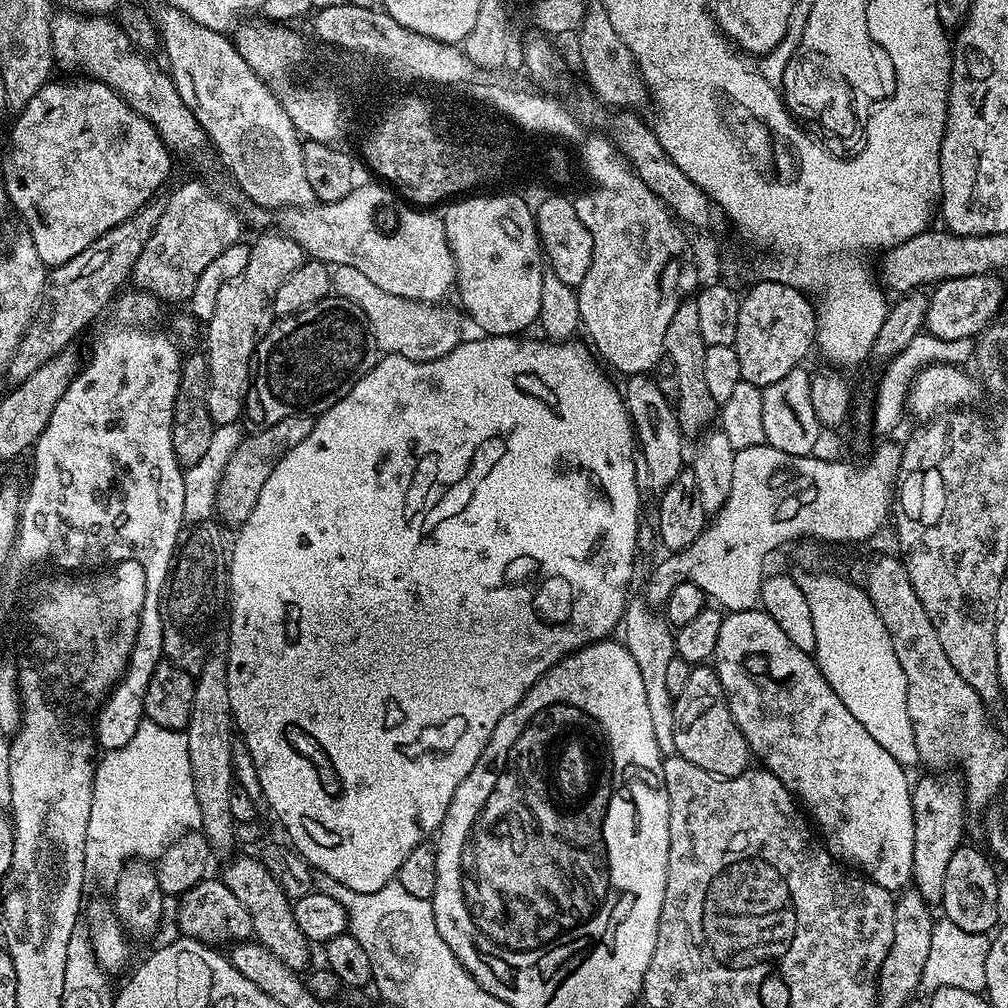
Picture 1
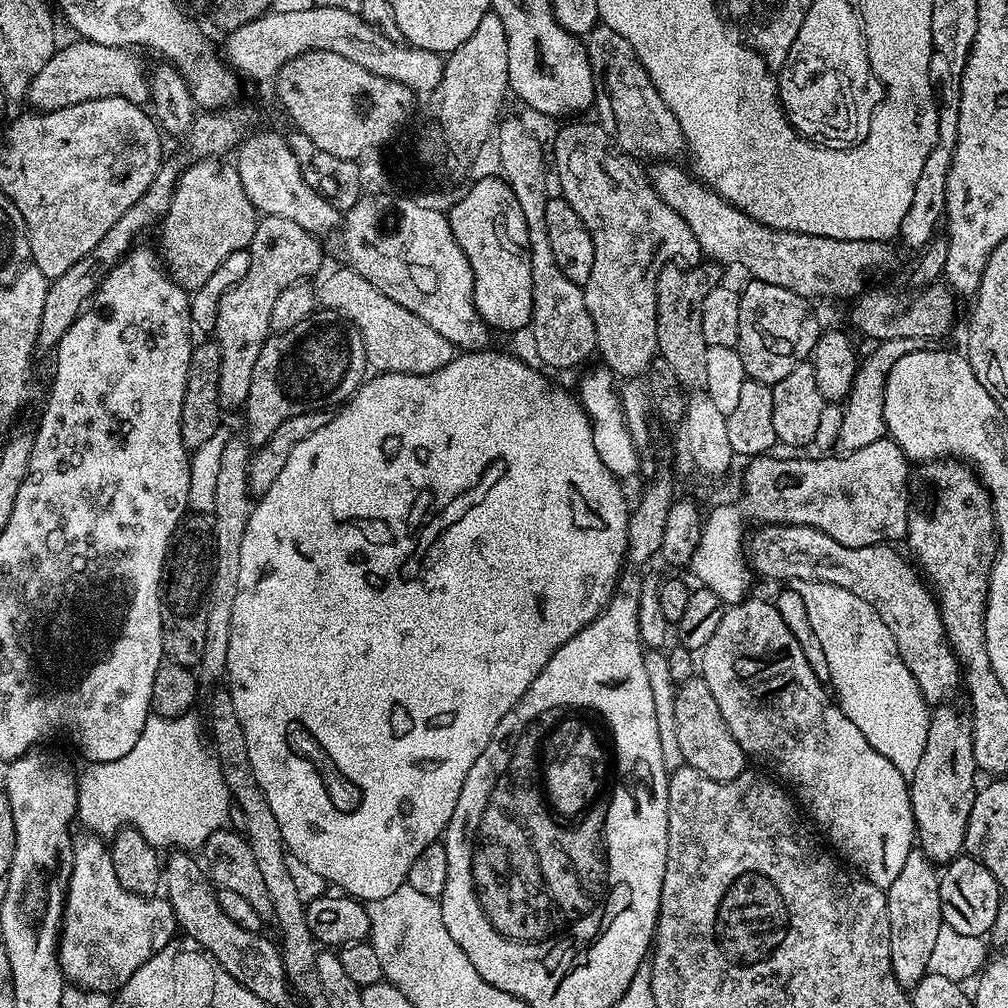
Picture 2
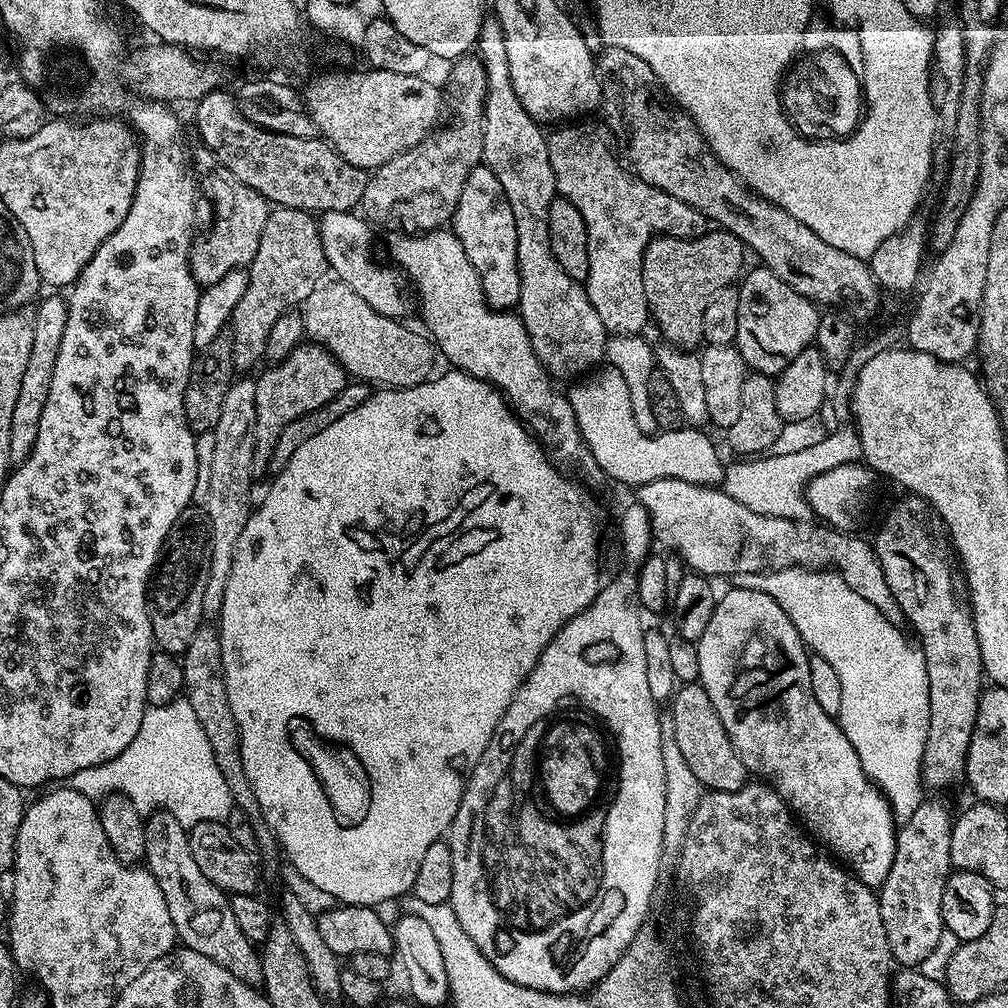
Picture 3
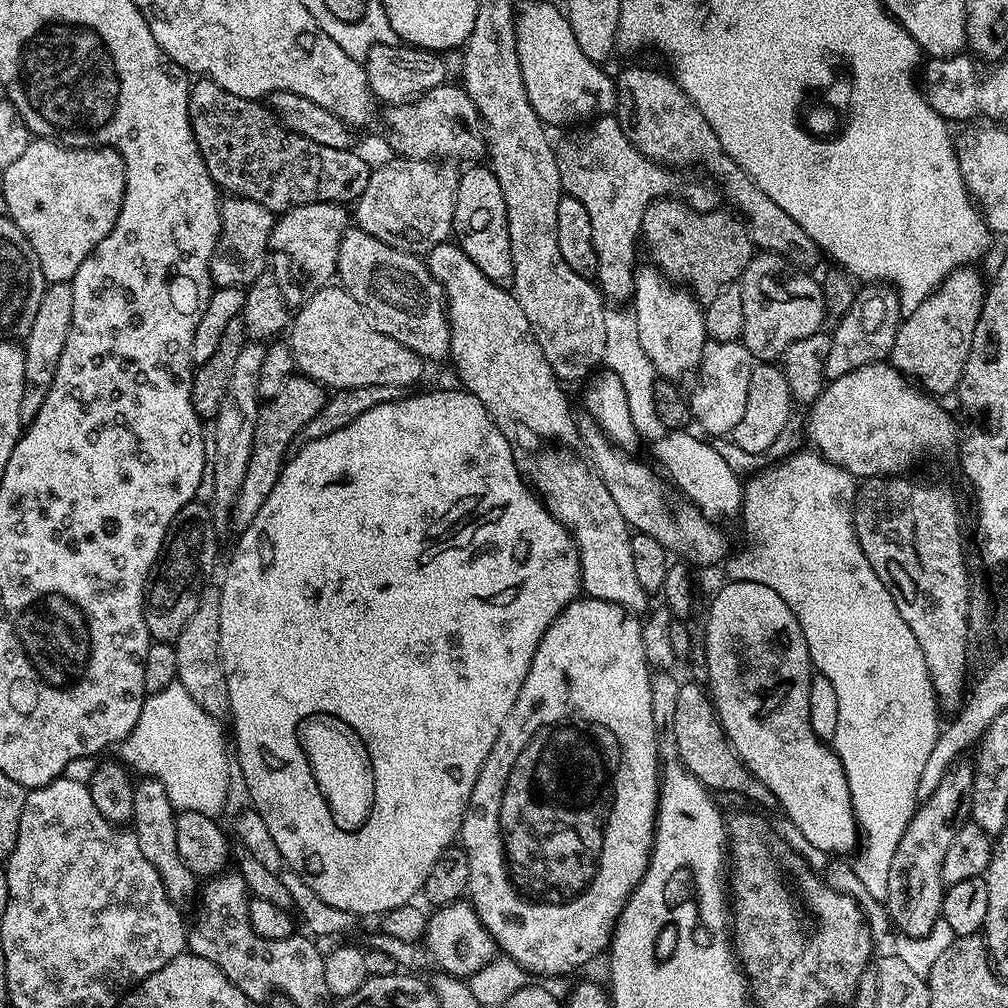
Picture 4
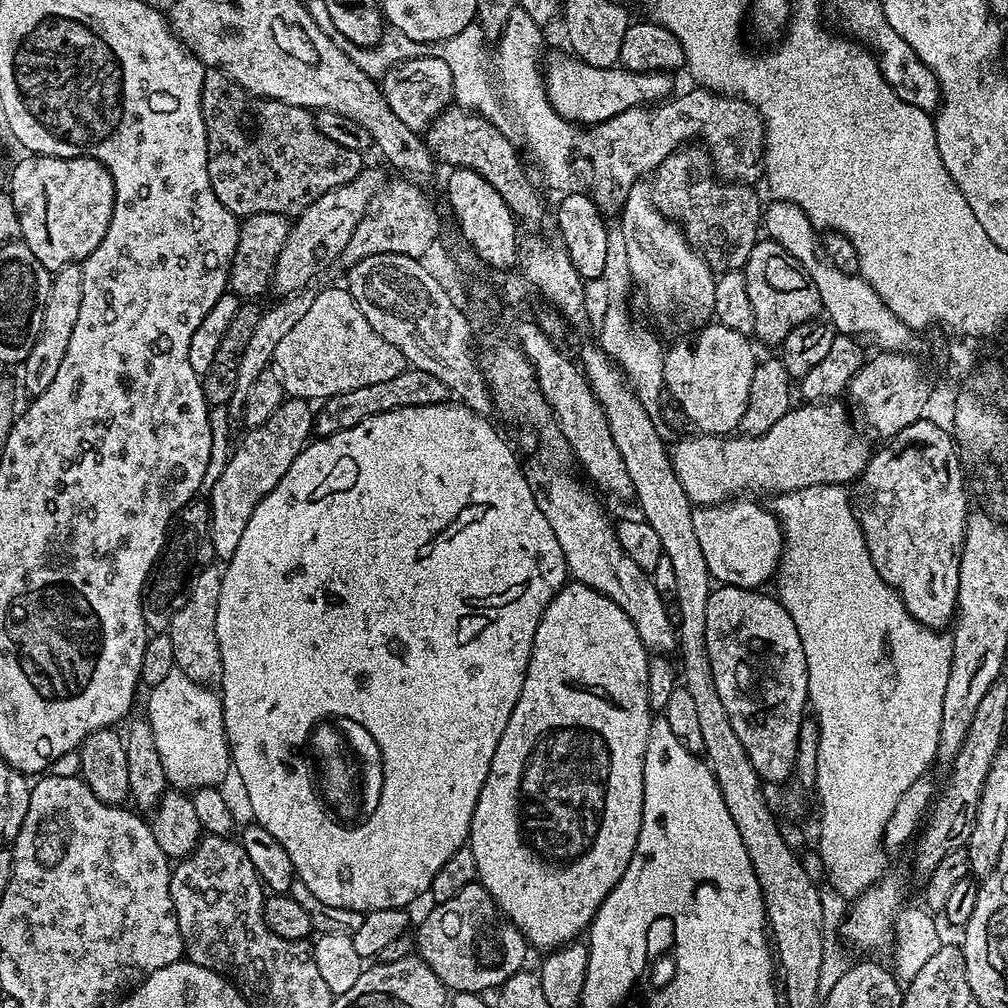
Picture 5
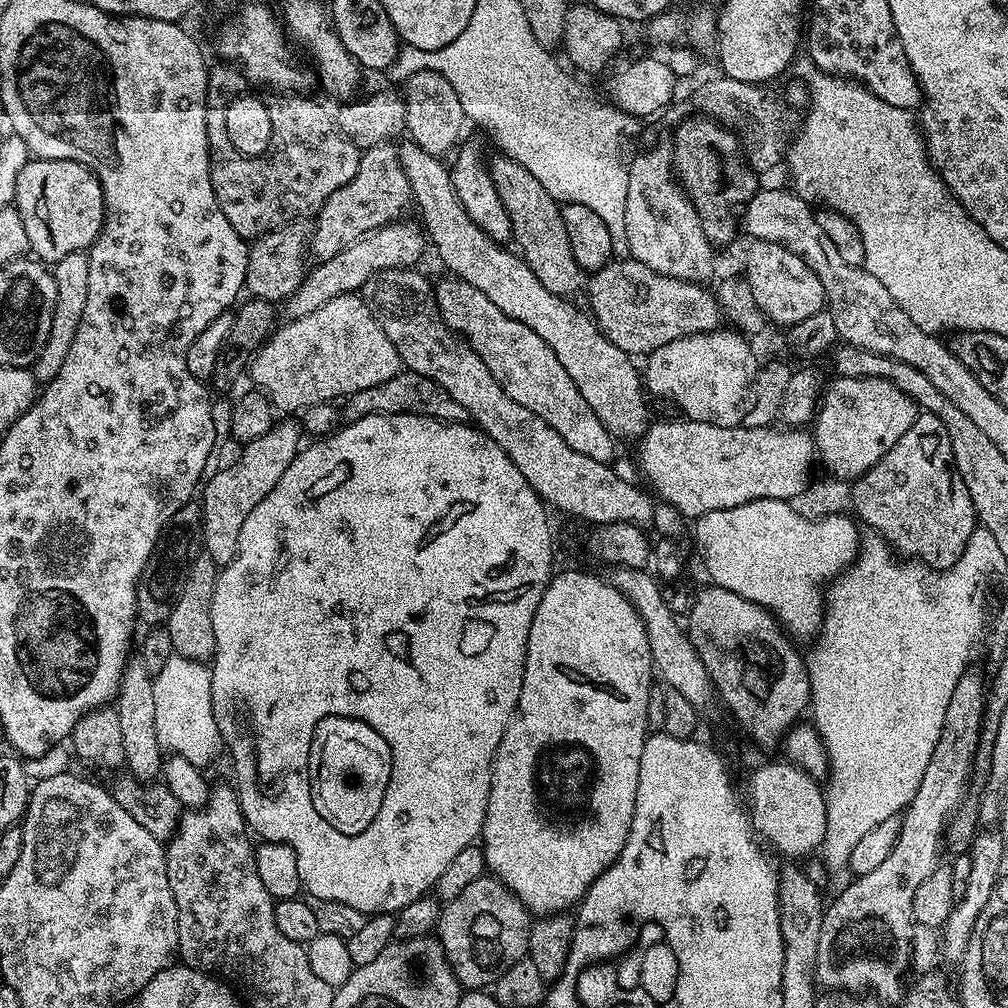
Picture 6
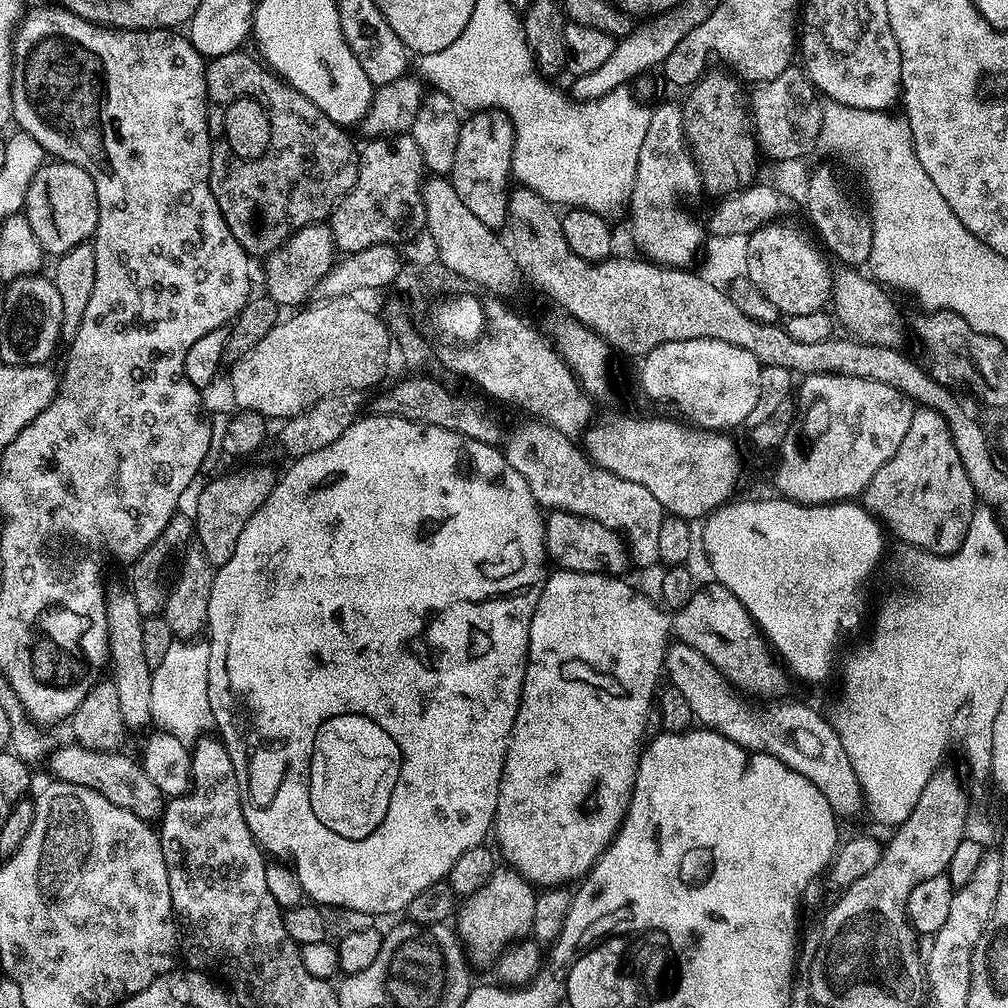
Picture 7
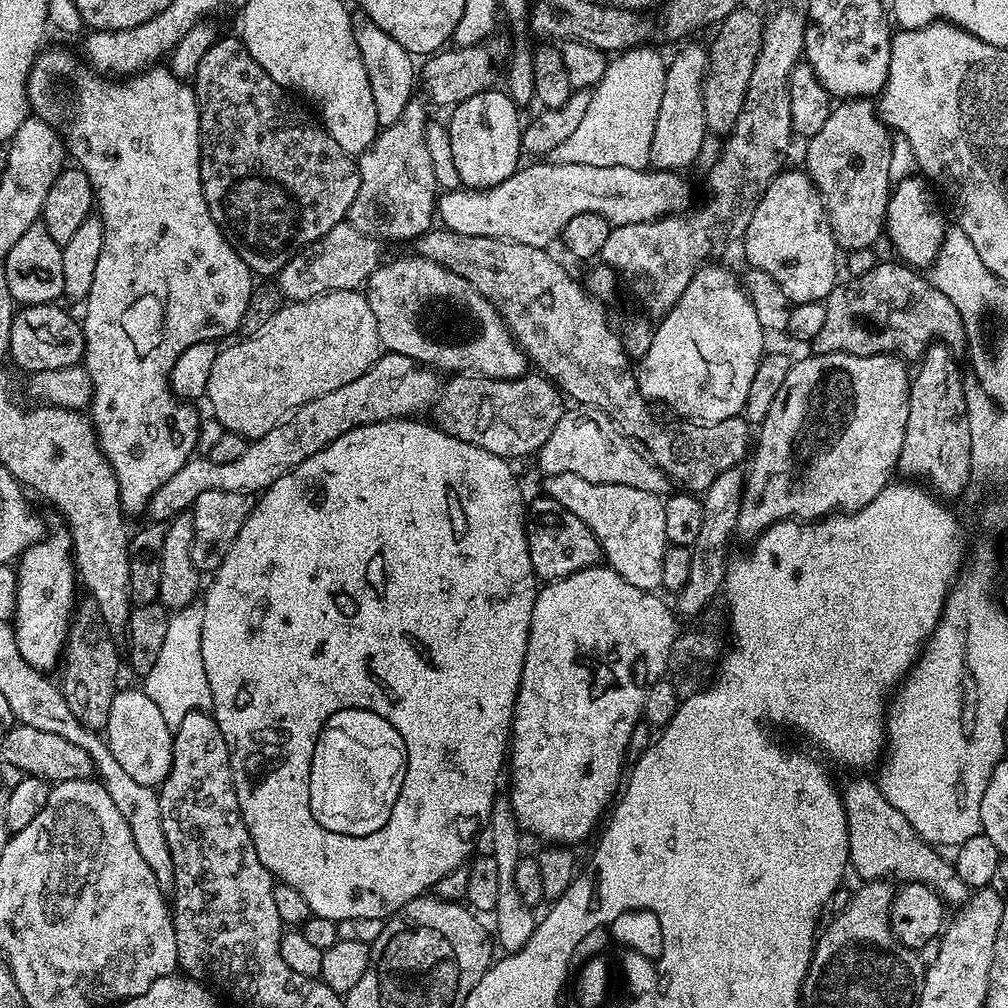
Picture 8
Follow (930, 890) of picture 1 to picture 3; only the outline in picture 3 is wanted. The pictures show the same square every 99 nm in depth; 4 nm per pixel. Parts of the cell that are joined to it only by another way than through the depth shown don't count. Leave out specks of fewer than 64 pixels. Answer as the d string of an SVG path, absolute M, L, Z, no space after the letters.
M908 494L903 498L905 500L898 501L885 514L876 532L874 547L882 574L886 574L886 586L890 586L898 602L901 617L905 621L908 619L921 636L918 644L926 661L930 726L920 779L928 790L952 788L964 780L964 759L968 756L974 722L978 718L978 702L986 684L984 663L972 621L972 609L956 597L953 557L945 541L940 541L932 533L930 509L919 496Z

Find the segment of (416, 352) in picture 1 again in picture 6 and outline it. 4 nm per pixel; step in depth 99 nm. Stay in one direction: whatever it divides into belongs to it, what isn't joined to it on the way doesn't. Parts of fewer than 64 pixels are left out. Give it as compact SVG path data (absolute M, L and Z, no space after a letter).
M349 294L330 298L326 306L318 306L318 310L297 320L281 323L253 355L250 377L252 376L256 383L253 385L263 392L277 409L285 408L288 411L285 413L296 414L292 412L299 413L301 410L313 408L316 404L336 402L353 396L358 390L370 390L370 386L378 386L394 378L401 368L400 355L394 342L386 338L386 330L378 326L378 318L374 318L371 308L359 295Z

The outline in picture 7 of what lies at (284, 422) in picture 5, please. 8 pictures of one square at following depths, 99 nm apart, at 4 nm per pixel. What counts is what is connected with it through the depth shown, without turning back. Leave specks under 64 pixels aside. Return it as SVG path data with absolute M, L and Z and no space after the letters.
M244 472L229 480L212 480L196 496L194 511L194 536L210 565L214 568L224 565L234 554L237 539L242 534L246 522L254 518L254 510L270 498L278 476L272 472Z

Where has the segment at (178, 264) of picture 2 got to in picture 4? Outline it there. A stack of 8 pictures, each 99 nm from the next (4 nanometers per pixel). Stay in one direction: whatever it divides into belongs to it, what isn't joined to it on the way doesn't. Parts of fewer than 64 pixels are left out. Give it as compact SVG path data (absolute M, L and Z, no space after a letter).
M225 195L220 202L220 240L216 243L216 249L210 262L210 274L212 283L216 288L242 288L247 289L262 274L262 270L268 265L268 243L272 228L276 224L276 216L266 206L258 202L250 202L250 198Z

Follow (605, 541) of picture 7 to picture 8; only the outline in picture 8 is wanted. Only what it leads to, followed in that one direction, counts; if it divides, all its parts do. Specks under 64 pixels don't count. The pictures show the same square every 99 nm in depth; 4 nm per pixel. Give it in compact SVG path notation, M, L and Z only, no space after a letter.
M547 494L541 495L541 500L536 500L533 504L531 501L527 505L526 527L530 562L536 571L537 581L560 580L563 576L597 567L601 563L600 543L594 538L590 526L586 526L578 514L570 514L566 506L554 502Z

